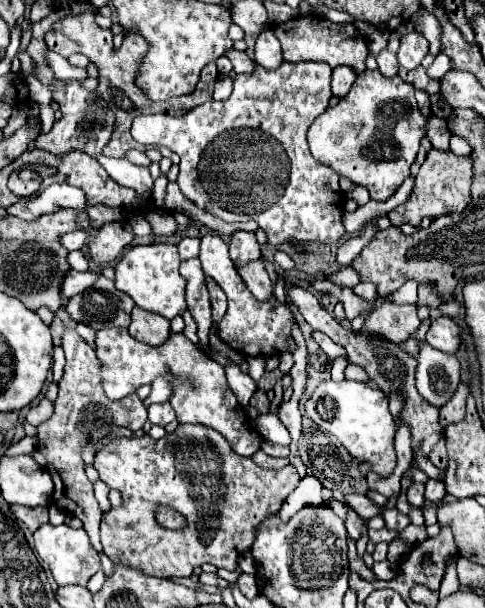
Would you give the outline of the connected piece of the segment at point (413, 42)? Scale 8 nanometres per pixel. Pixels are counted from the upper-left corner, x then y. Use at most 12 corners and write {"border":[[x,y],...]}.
{"border":[[408,32],[396,52],[398,64],[418,68],[428,54],[428,40]]}

